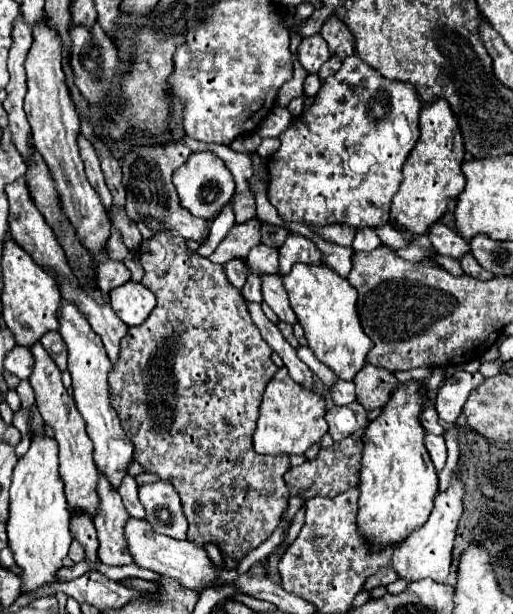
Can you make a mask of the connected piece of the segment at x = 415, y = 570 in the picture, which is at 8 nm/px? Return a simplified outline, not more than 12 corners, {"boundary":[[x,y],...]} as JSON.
{"boundary":[[459,466],[393,554],[401,580],[445,582],[463,514]]}

